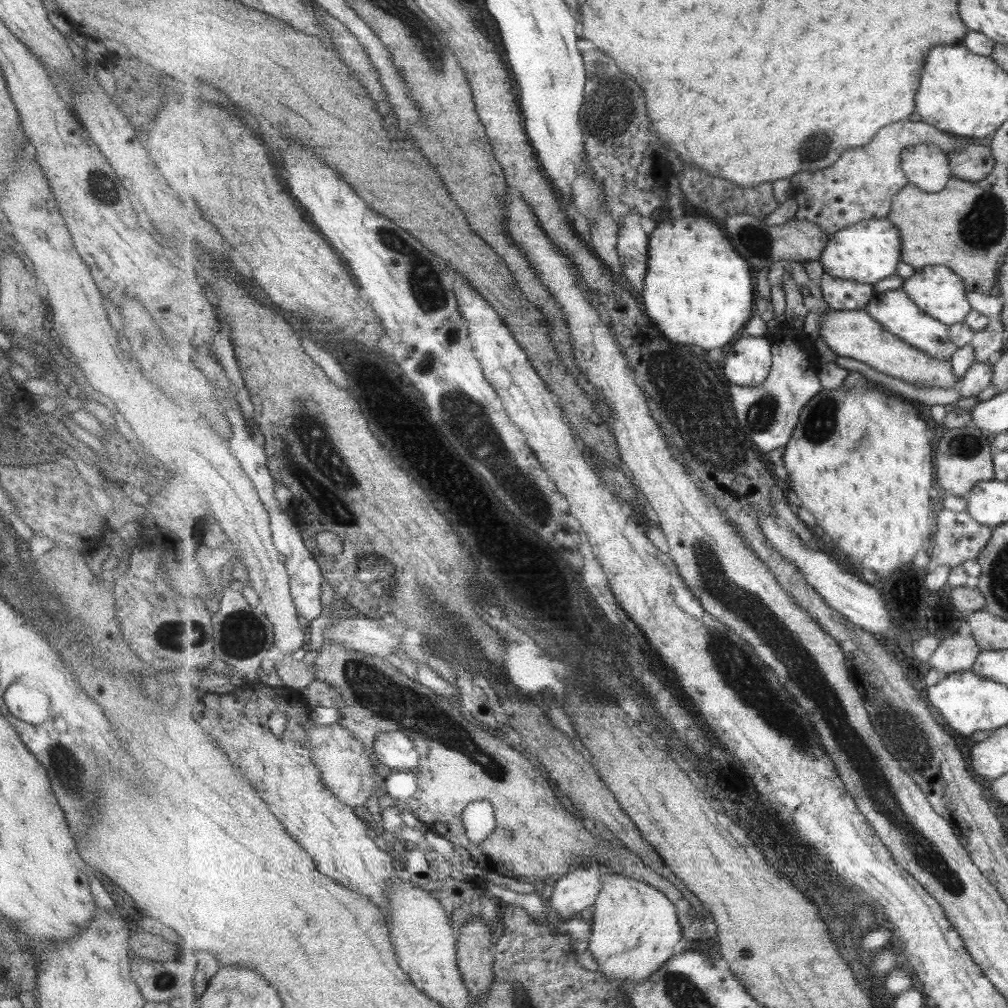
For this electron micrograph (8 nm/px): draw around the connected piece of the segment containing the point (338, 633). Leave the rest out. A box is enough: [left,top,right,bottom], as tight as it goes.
[323,614,399,659]

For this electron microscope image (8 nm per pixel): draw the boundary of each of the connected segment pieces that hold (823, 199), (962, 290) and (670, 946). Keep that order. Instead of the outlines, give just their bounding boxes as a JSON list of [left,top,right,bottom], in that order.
[[790,119,972,235],[902,266,973,325],[588,873,683,987]]

